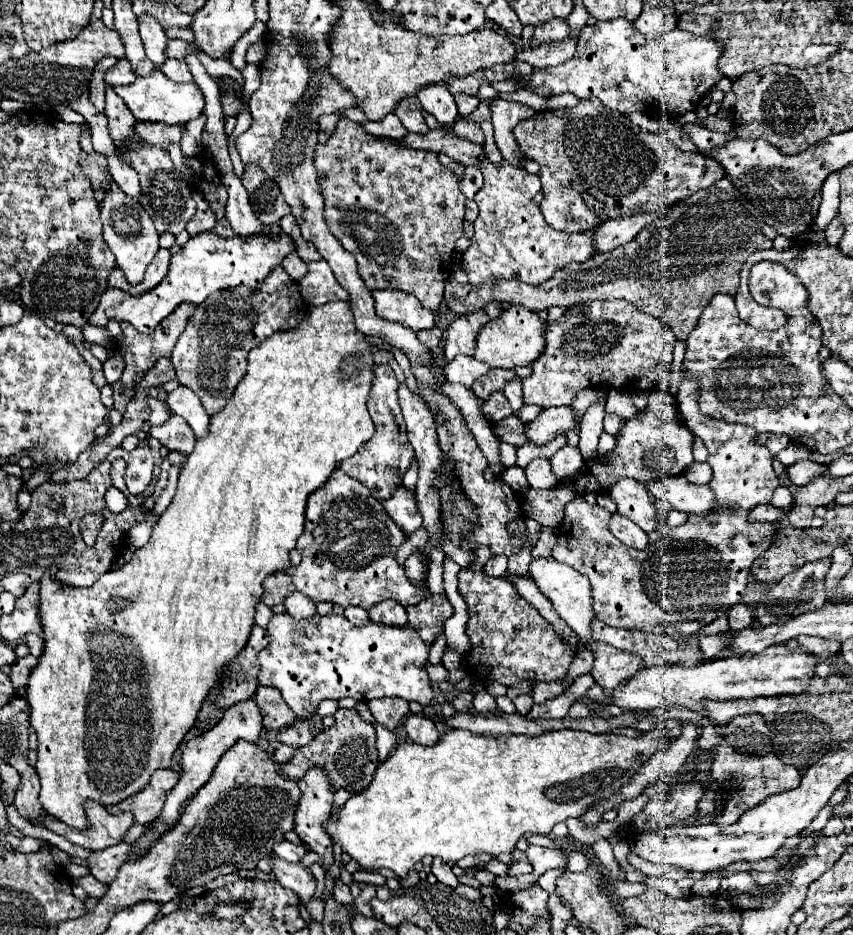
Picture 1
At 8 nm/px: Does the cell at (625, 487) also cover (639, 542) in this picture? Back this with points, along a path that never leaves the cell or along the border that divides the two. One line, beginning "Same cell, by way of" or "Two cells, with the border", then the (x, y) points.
Two cells, with the border (617, 511), (620, 514), (622, 514), (622, 516), (626, 516), (626, 518), (633, 520), (648, 535)

